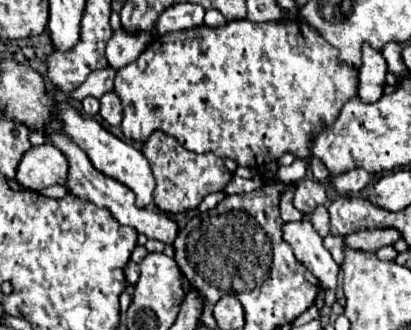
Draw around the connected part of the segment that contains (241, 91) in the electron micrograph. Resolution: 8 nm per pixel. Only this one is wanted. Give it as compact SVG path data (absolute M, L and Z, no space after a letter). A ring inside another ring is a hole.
M235 19L235 21L227 21L225 25L215 27L215 29L201 25L201 27L173 31L173 33L155 37L133 63L129 63L117 71L115 93L119 95L119 99L123 103L123 135L129 141L145 143L153 131L163 131L167 135L173 135L185 149L189 149L193 153L213 151L215 155L219 155L223 159L231 157L239 165L247 165L247 167L261 167L269 161L277 161L283 153L291 153L297 159L309 163L313 139L319 133L323 133L339 117L339 111L345 105L345 101L349 101L351 97L357 95L357 69L351 69L351 67L339 63L337 49L333 49L325 39L321 39L319 33L301 19L293 19L293 21L285 21L285 23L253 23L249 19Z

